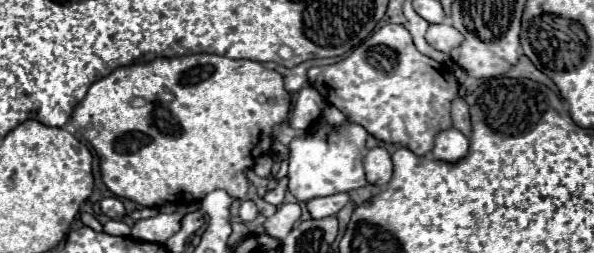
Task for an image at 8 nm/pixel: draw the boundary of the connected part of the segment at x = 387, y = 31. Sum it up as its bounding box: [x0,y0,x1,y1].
[308,24,458,156]

